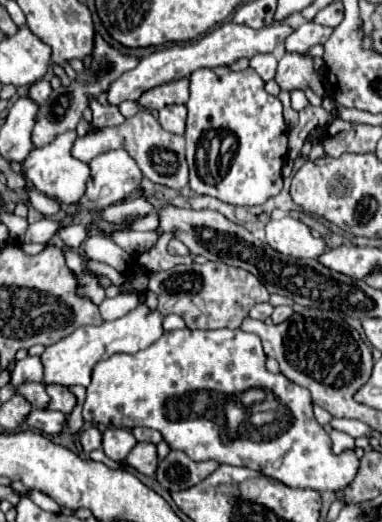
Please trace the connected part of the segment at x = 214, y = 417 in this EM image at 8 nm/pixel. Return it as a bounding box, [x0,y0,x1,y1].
[83,328,359,492]

